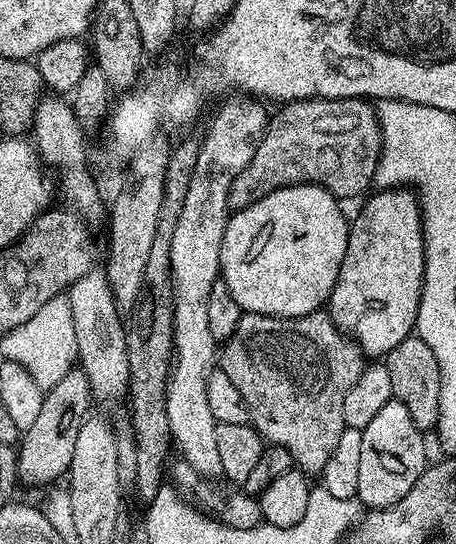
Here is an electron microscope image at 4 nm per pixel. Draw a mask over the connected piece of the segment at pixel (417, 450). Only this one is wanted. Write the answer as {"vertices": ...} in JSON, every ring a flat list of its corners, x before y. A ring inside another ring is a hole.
{"vertices":[[390,400,384,403,379,413,361,429,360,439,360,483,358,484,357,500,367,510,383,509,408,495,420,479,422,470,428,464,426,445,422,442,423,430,412,423,412,415,408,415,408,407,404,403]]}

